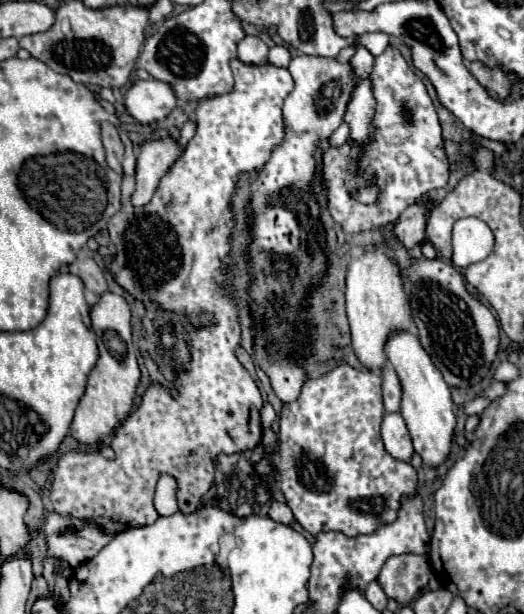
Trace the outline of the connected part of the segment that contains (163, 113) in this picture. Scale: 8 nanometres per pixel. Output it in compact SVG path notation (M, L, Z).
M138 79L126 93L124 105L128 113L138 119L140 123L154 123L170 115L176 107L176 95L170 83L148 79Z

